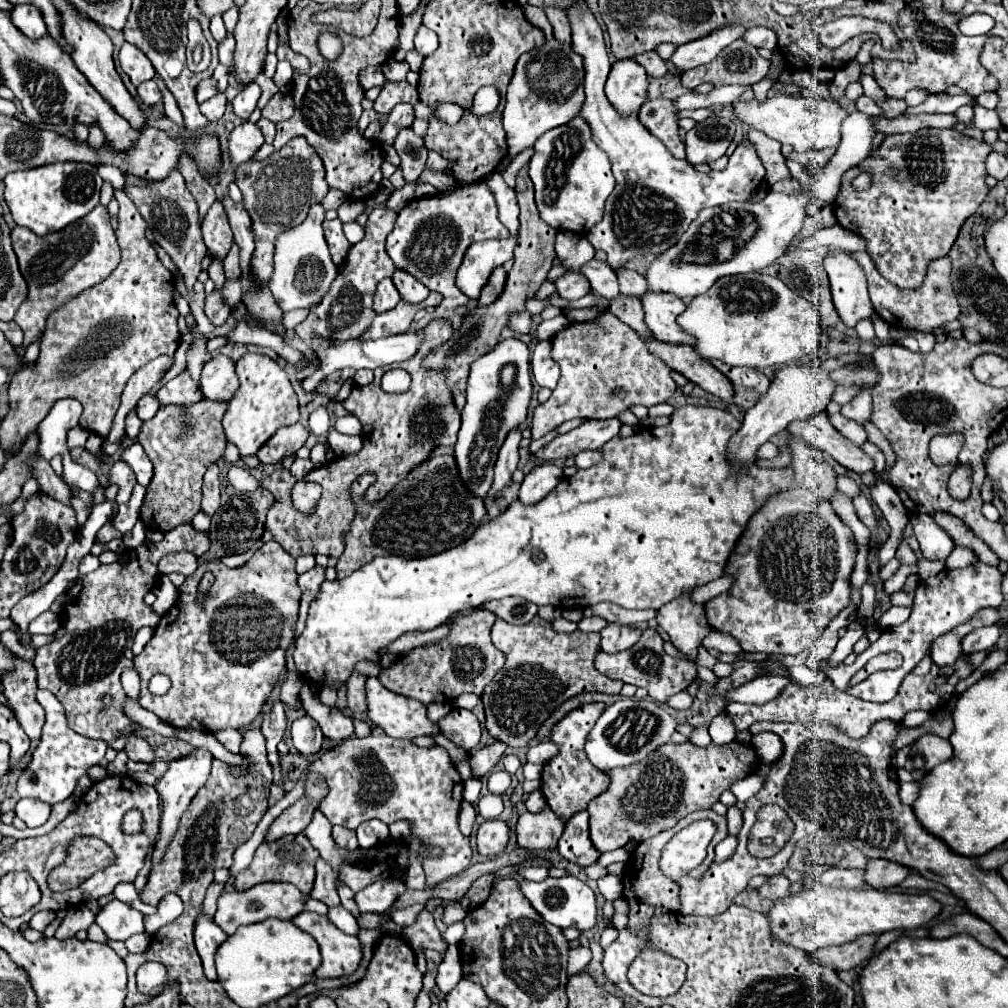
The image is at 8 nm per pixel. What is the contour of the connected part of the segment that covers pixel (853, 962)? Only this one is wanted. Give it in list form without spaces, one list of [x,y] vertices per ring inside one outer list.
[[[874,933],[862,935],[862,937],[858,937],[846,945],[840,945],[840,947],[818,949],[812,957],[820,965],[832,965],[836,971],[854,969],[856,965],[860,965],[862,961],[866,961],[872,955],[876,939],[878,939],[878,935],[874,935]]]

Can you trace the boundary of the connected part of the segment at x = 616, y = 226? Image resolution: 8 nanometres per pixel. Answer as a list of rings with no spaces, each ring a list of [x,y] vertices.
[[[568,7],[568,17],[572,23],[572,45],[574,51],[584,57],[584,89],[586,101],[580,109],[582,117],[592,127],[596,145],[610,157],[612,173],[616,177],[616,187],[606,201],[604,217],[588,233],[588,241],[594,249],[606,253],[606,261],[612,269],[624,267],[636,255],[660,255],[672,245],[678,243],[682,233],[706,207],[726,205],[730,201],[746,201],[750,193],[764,179],[764,165],[754,149],[738,145],[730,155],[730,161],[724,171],[700,173],[686,159],[676,159],[670,151],[650,135],[648,129],[638,121],[638,113],[632,117],[620,115],[614,105],[610,105],[604,83],[610,73],[610,59],[602,29],[596,23],[594,15],[584,9],[584,15],[578,15],[578,7]]]

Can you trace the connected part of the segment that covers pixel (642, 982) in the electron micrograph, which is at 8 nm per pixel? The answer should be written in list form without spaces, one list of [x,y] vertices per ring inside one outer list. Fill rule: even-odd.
[[[646,945],[632,961],[627,977],[632,987],[645,995],[667,997],[682,987],[686,963]]]

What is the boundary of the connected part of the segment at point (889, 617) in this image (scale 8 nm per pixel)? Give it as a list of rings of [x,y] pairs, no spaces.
[[[890,607],[878,621],[878,625],[882,629],[886,627],[894,627],[894,625],[902,625],[904,621],[908,621],[910,617],[910,607]]]

